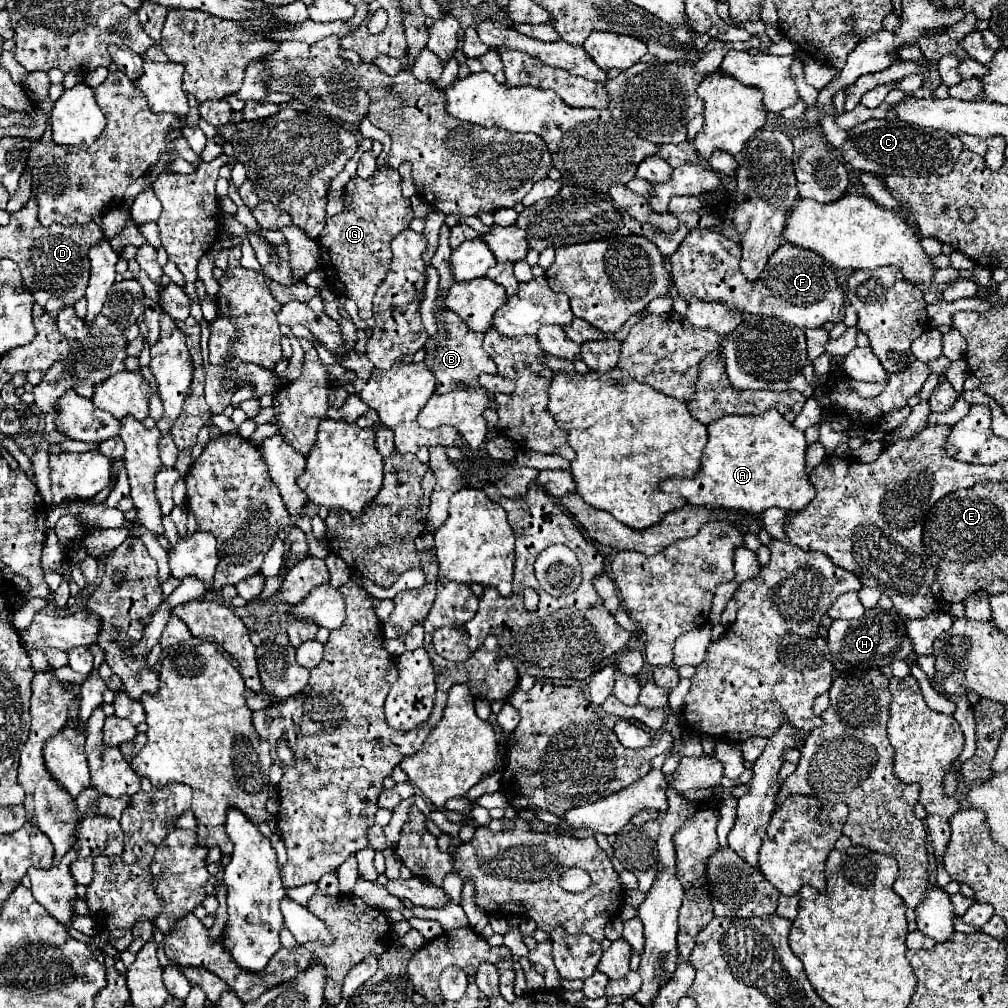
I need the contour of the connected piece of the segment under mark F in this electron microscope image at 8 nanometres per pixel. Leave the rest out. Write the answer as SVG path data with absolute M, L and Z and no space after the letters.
M692 230L670 256L670 264L674 286L682 300L690 302L690 298L698 298L704 302L724 302L724 306L742 314L776 316L802 330L836 322L844 302L830 266L818 254L790 244L780 246L770 256L758 282L750 282L742 276L740 246L714 230Z

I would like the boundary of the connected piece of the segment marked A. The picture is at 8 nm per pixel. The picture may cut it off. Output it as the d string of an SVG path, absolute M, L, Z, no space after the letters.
M766 410L760 416L724 416L708 424L708 444L702 452L702 464L694 478L666 478L660 482L662 492L676 492L686 498L692 506L720 506L732 510L744 510L750 514L760 514L772 506L784 510L802 510L814 498L814 486L804 474L804 452L808 444L804 432L796 430L790 422L782 418L778 410Z

